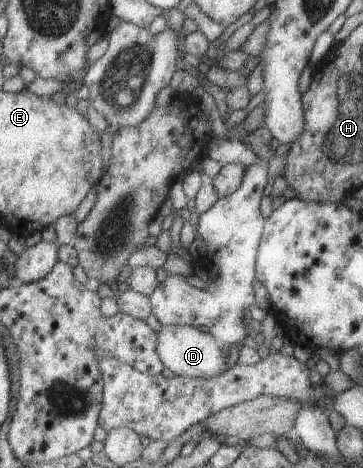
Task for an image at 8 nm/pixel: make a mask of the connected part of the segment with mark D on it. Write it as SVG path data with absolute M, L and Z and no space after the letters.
M161 325L156 332L155 353L163 367L174 375L209 379L226 370L225 356L215 340L204 330L186 325Z

